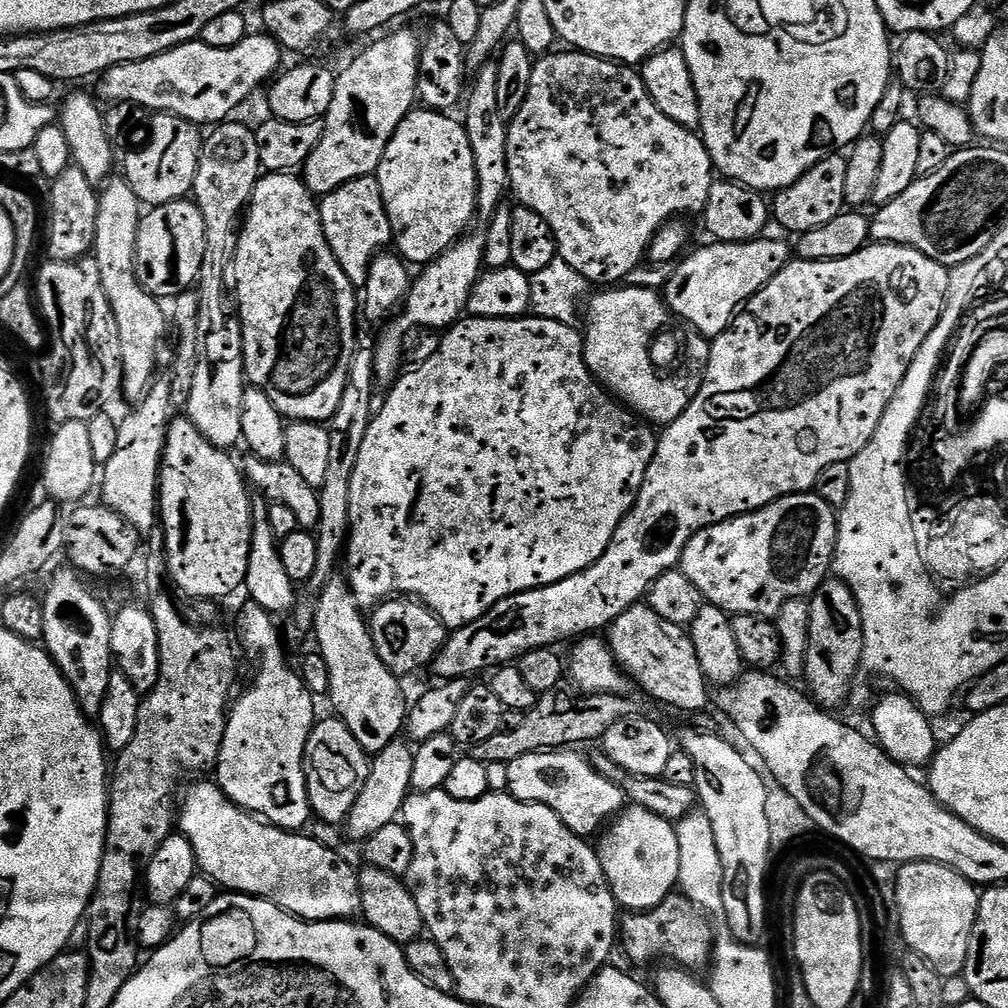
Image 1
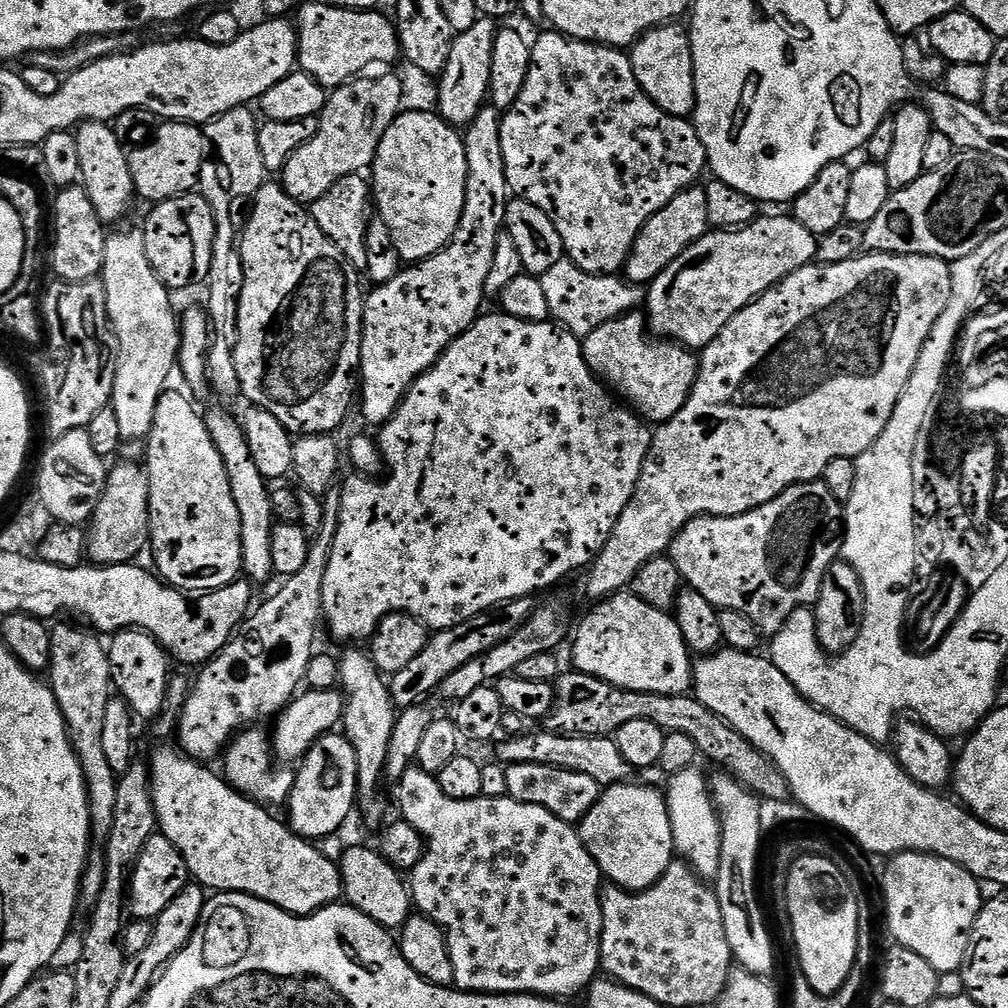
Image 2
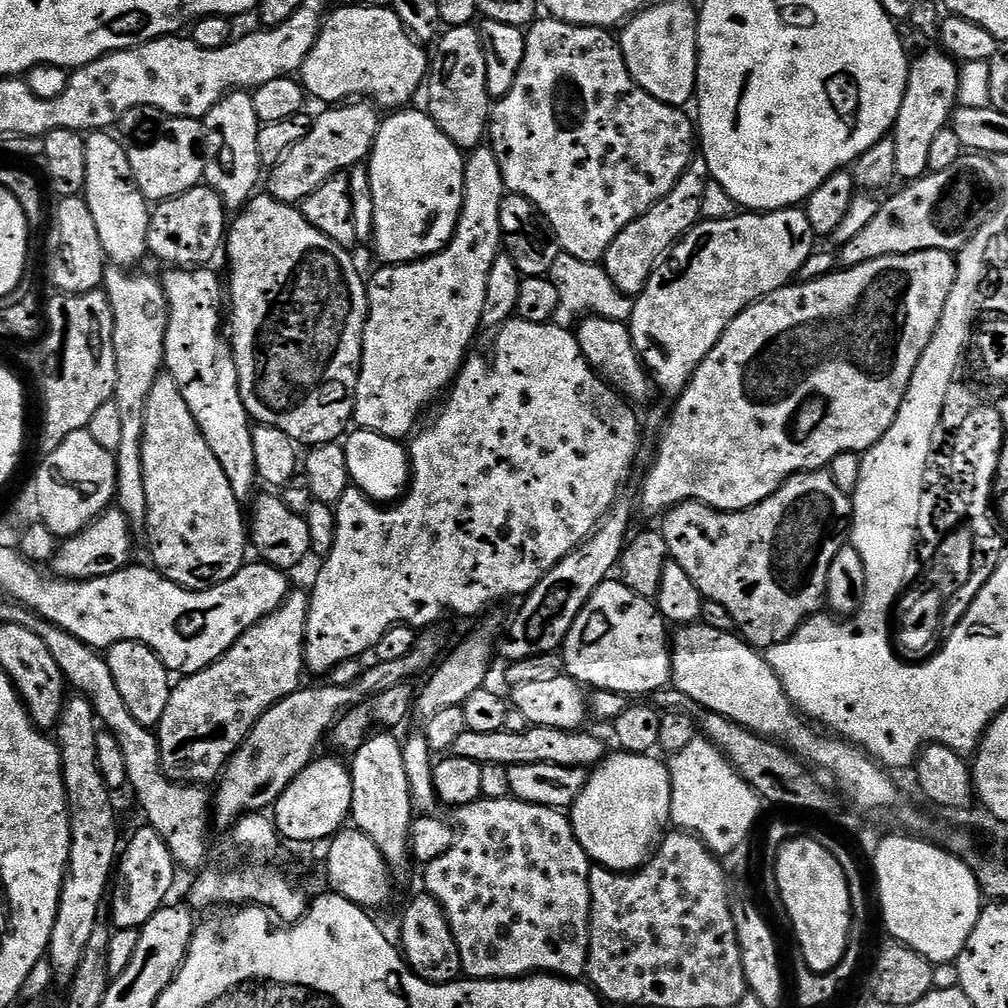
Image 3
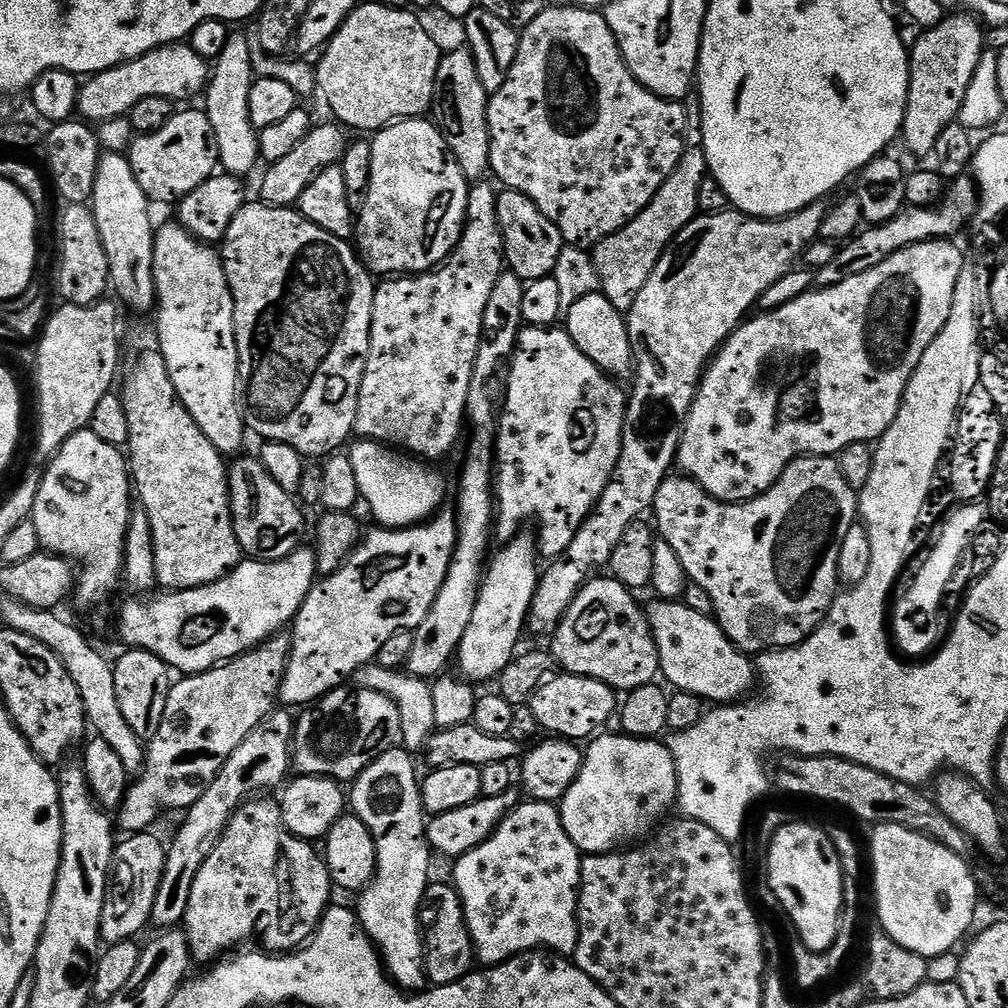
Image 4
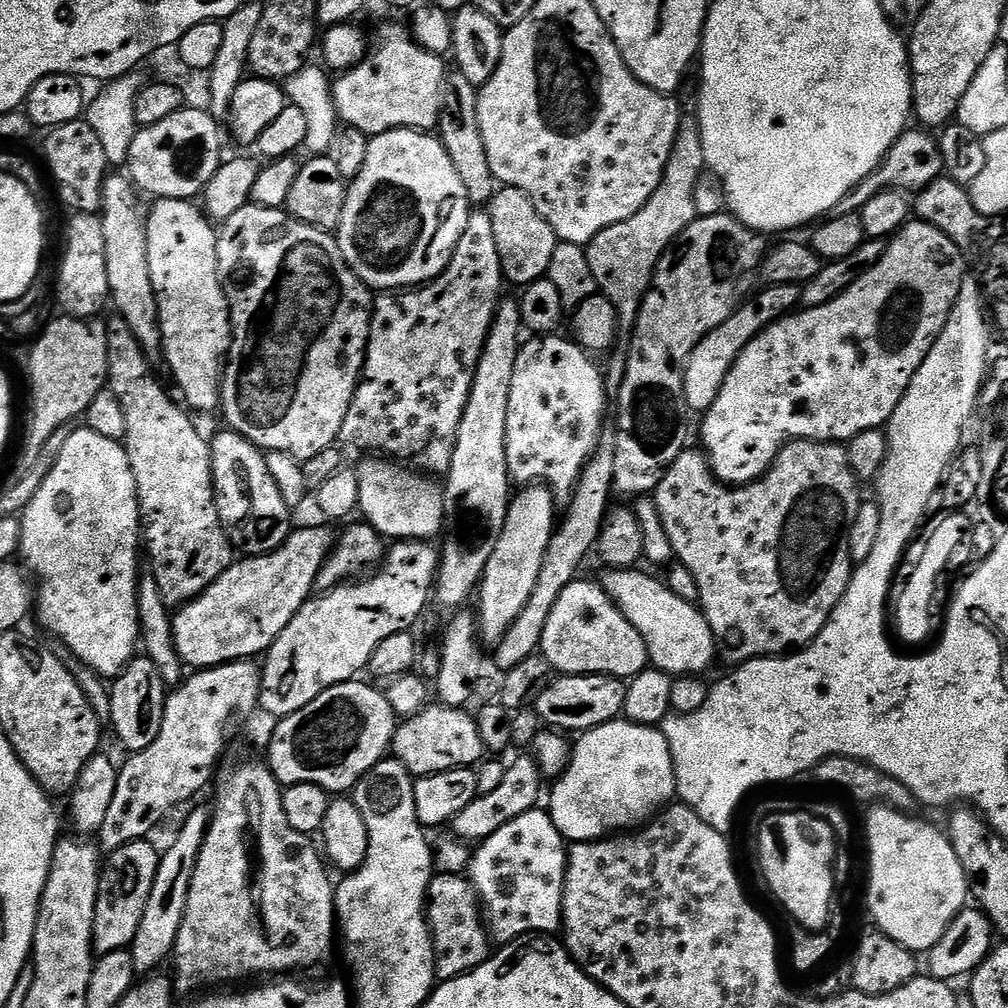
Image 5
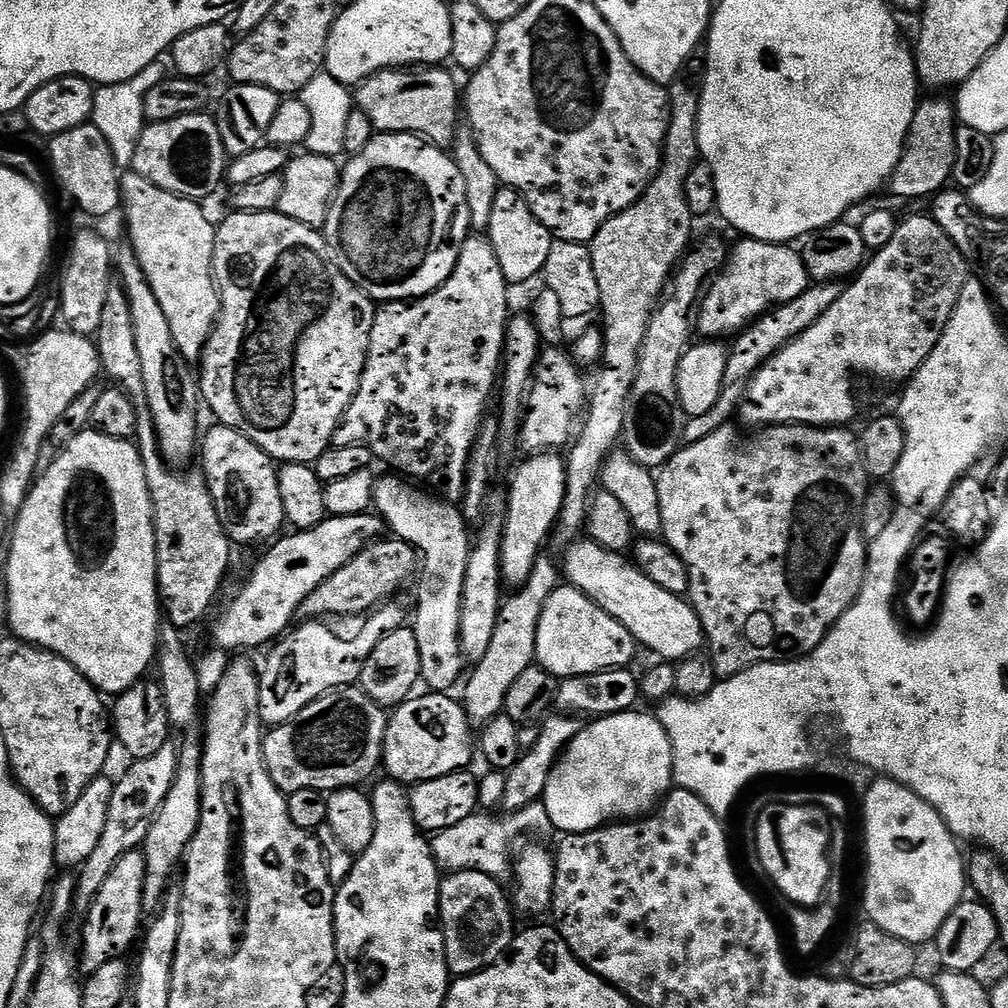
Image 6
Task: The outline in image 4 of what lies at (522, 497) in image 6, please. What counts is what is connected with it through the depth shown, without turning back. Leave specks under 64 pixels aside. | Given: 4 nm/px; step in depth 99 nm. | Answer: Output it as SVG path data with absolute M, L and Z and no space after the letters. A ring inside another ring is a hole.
M521 534L507 541L501 548L504 549L497 556L495 553L487 565L478 598L474 602L474 618L470 618L470 627L466 634L462 634L460 649L456 652L455 667L460 667L459 675L469 682L495 681L502 670L510 666L521 647L520 635L525 635L528 611L534 602L538 583L537 537Z

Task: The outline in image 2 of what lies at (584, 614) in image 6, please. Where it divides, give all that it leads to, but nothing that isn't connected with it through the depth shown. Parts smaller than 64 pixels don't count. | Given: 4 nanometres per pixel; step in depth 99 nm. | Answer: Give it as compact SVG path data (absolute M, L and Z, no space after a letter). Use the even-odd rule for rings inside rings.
M631 591L618 592L607 597L584 616L580 625L575 625L572 644L572 660L575 671L585 672L599 680L610 682L626 690L638 690L650 694L685 695L694 684L694 656L686 641L682 638L682 630L678 630L675 615L658 610L642 598L633 596Z

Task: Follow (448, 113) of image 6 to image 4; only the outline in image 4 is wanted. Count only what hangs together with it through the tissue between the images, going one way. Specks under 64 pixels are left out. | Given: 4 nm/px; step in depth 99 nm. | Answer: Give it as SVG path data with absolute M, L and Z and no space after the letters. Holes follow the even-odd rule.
M382 2L376 4L357 3L356 8L342 22L338 34L324 45L315 61L316 86L319 95L324 95L328 108L345 129L357 128L360 134L375 134L398 120L424 118L432 111L434 82L438 78L438 66L442 48L424 29L424 24L415 16L415 11L391 8Z

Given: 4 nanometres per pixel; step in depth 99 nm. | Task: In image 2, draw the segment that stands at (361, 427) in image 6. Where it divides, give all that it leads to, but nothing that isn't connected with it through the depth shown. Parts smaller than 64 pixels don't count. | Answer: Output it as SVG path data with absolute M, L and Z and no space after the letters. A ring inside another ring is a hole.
M486 106L480 111L478 116L474 118L472 124L467 125L466 131L463 133L464 149L466 150L466 202L462 206L462 218L458 222L455 234L452 235L452 241L446 248L440 252L435 252L430 258L425 260L417 260L409 263L407 266L401 267L399 274L394 278L390 278L390 282L385 284L377 284L367 293L364 302L364 329L362 330L362 342L360 343L360 367L358 369L358 408L360 404L360 412L375 426L382 426L390 417L398 410L398 406L404 400L404 395L410 390L413 382L417 380L424 372L429 372L438 362L438 358L450 346L450 342L454 342L454 338L458 338L465 332L471 324L481 315L480 307L484 304L484 292L488 288L488 279L490 278L490 262L494 262L494 246L498 242L500 233L504 227L504 219L506 218L506 206L510 199L508 191L508 183L506 182L506 162L502 162L502 130L500 129L501 113L495 108Z

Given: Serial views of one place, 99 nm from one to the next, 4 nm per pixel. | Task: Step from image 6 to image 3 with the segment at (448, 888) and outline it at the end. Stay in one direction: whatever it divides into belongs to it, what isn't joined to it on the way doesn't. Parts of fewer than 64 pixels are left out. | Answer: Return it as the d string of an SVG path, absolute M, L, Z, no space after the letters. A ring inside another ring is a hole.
M419 894L404 908L400 916L399 947L412 973L428 984L452 984L461 979L462 962L450 922L442 906L433 896Z

